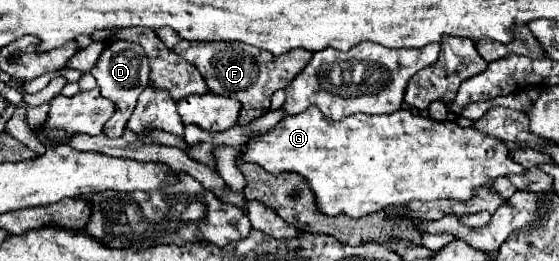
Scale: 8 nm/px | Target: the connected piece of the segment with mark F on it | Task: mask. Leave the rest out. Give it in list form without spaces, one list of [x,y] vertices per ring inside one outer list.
[[[192,42],[196,46],[220,46],[220,50],[214,48],[196,48],[194,58],[190,62],[194,62],[196,68],[200,68],[200,74],[204,76],[208,90],[212,94],[220,94],[220,96],[230,96],[236,98],[242,108],[240,108],[240,116],[238,116],[238,126],[250,124],[252,120],[264,116],[270,110],[270,98],[276,90],[286,88],[294,76],[308,64],[308,60],[312,58],[312,54],[308,50],[292,50],[288,54],[282,56],[274,56],[266,50],[258,50],[258,48],[250,48],[246,44],[238,44],[238,42]]]

